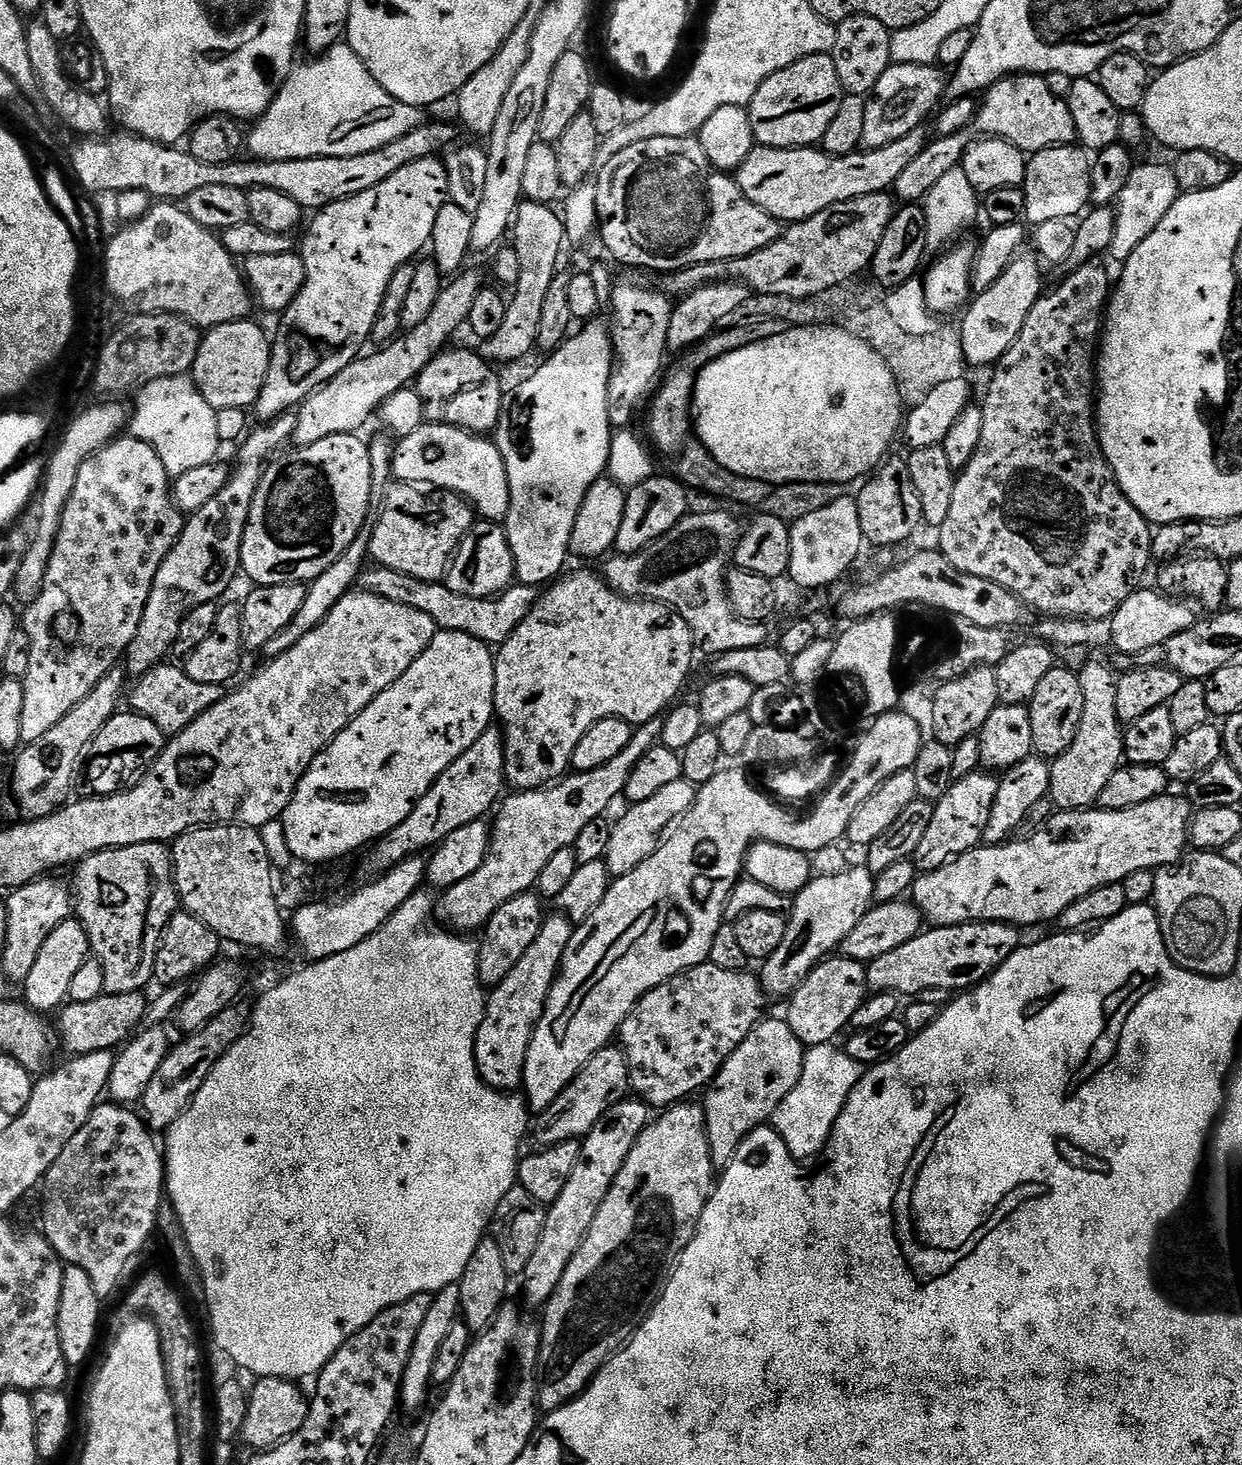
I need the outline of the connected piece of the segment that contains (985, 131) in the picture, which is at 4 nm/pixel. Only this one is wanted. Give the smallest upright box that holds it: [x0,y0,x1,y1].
[974,74,1077,154]

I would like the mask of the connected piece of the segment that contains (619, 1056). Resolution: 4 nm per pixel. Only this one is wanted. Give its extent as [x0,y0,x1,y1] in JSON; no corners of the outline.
[534,1046,630,1146]

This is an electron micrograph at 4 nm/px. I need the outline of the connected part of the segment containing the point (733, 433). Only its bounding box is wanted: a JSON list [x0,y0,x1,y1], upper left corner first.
[692,323,906,486]

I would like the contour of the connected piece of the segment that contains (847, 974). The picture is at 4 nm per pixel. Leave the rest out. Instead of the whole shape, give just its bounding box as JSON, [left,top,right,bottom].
[786,954,869,1048]

